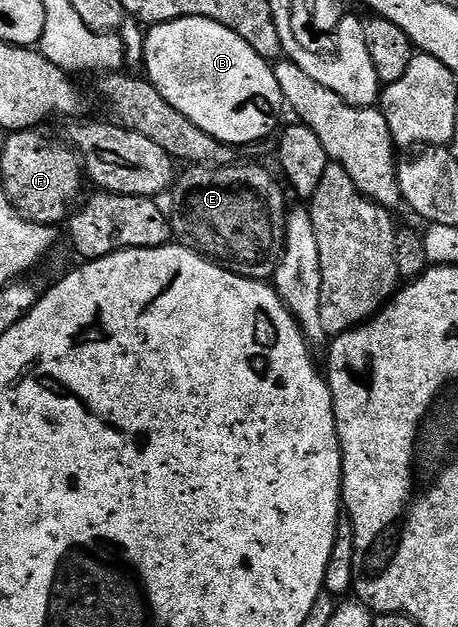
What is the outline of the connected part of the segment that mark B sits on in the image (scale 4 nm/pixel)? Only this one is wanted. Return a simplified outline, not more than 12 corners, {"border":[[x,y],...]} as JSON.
{"border":[[209,18],[158,22],[146,77],[233,148],[277,133],[269,59]]}

